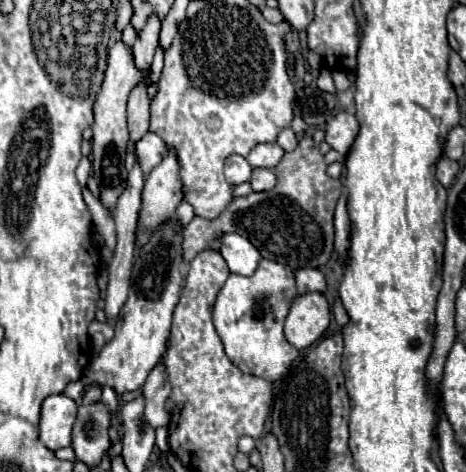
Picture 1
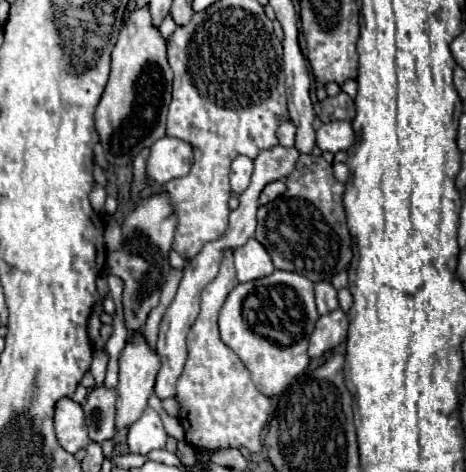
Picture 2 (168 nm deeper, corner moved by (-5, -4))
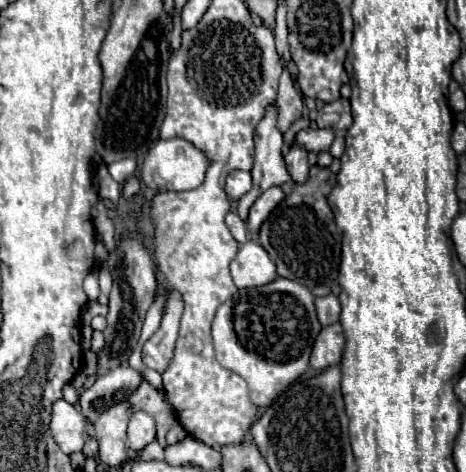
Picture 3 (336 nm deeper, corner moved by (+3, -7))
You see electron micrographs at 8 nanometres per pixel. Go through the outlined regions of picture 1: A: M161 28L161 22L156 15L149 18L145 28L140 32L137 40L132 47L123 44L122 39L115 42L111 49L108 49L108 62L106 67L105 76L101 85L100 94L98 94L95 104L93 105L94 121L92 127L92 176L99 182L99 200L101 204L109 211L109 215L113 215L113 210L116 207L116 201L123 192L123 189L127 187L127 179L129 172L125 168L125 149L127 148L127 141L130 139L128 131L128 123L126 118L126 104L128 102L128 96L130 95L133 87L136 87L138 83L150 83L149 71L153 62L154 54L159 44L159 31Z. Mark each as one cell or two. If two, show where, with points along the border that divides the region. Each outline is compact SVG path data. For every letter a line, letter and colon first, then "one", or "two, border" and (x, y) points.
A: two, border (132, 47), (134, 65), (142, 72), (146, 68), (149, 69)

